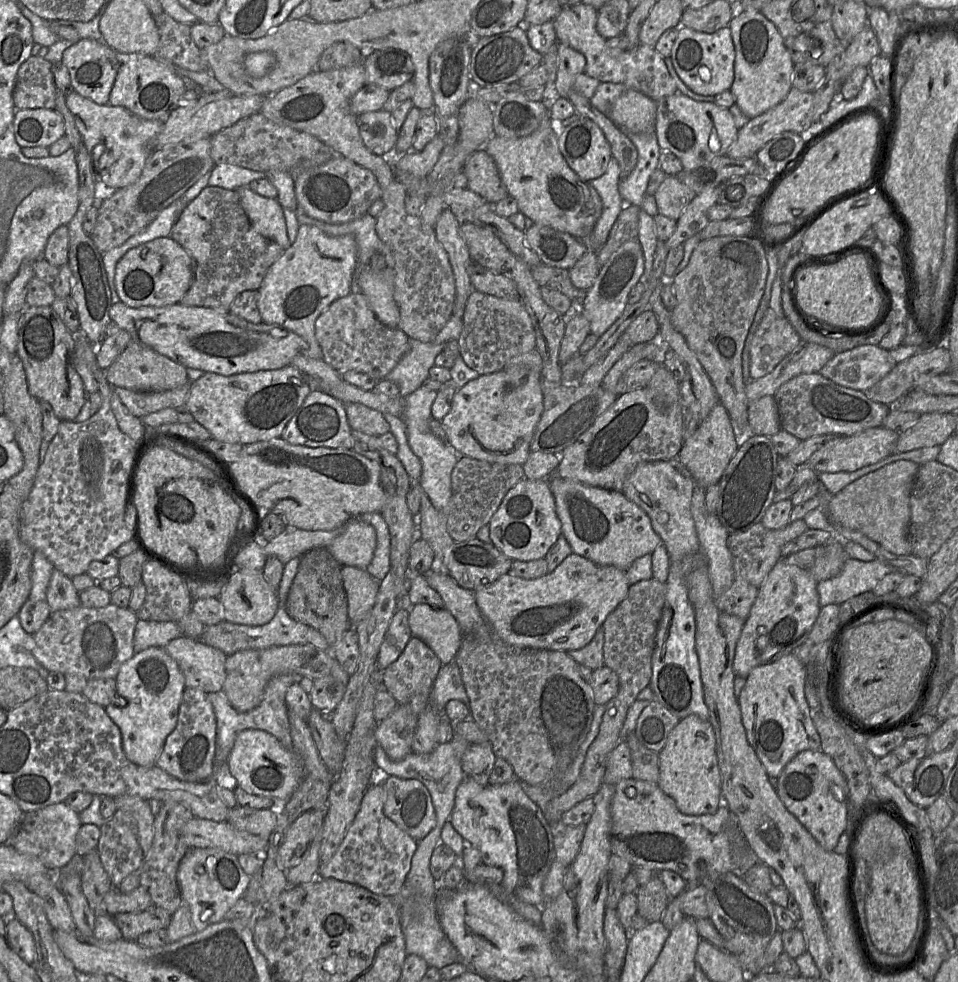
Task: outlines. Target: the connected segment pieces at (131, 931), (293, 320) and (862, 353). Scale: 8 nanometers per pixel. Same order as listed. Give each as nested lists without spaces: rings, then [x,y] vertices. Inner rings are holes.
[[[152,906],[139,912],[115,914],[113,919],[122,933],[122,938],[136,941],[143,933],[166,929],[172,915],[162,908]]]
[[[301,224],[296,240],[271,265],[258,289],[258,309],[262,322],[277,324],[296,333],[304,342],[301,353],[309,358],[322,359],[322,350],[315,337],[315,321],[333,301],[351,293],[350,286],[356,261],[357,245],[353,236],[329,236],[316,226]]]
[[[862,345],[836,354],[820,374],[840,386],[865,392],[895,366],[888,350],[879,345]]]

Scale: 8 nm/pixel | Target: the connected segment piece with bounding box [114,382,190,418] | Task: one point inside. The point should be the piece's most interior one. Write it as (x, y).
(139, 403)

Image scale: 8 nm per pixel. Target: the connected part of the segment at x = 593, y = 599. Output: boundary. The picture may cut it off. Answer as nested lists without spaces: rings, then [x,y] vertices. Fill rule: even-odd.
[[[572,552],[554,571],[540,578],[526,580],[509,571],[488,587],[475,591],[474,596],[480,612],[503,642],[525,648],[568,652],[591,642],[609,614],[625,599],[629,587],[626,571],[597,565]]]

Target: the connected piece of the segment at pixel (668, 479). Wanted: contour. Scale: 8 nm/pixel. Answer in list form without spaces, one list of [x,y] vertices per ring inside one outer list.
[[[678,458],[641,463],[624,483],[622,493],[648,514],[653,529],[669,553],[670,561],[702,557],[691,513],[691,500],[696,485],[690,471]]]

